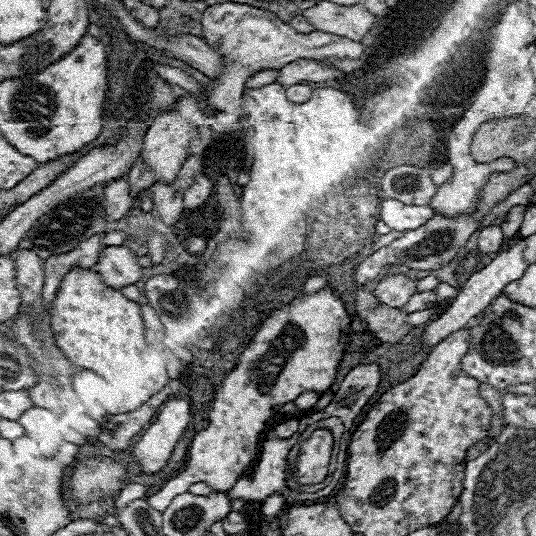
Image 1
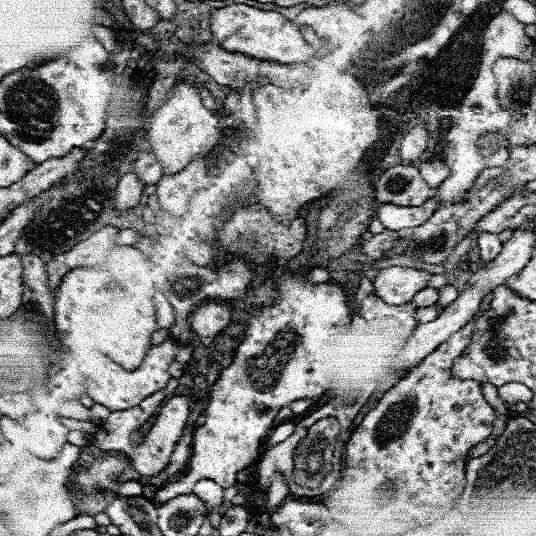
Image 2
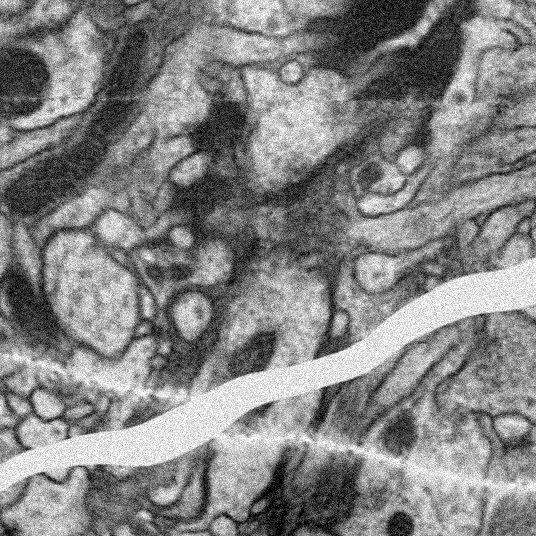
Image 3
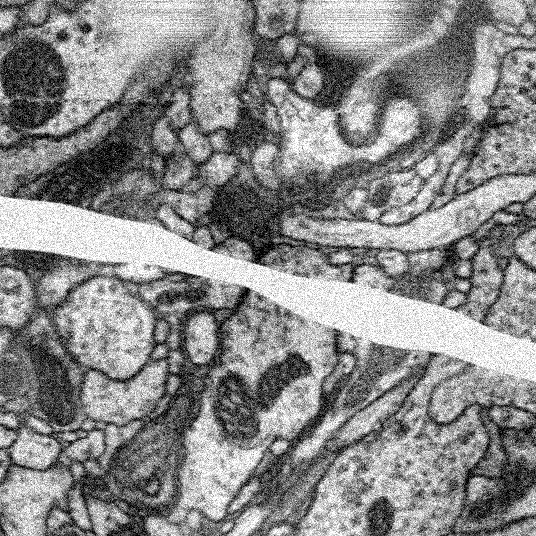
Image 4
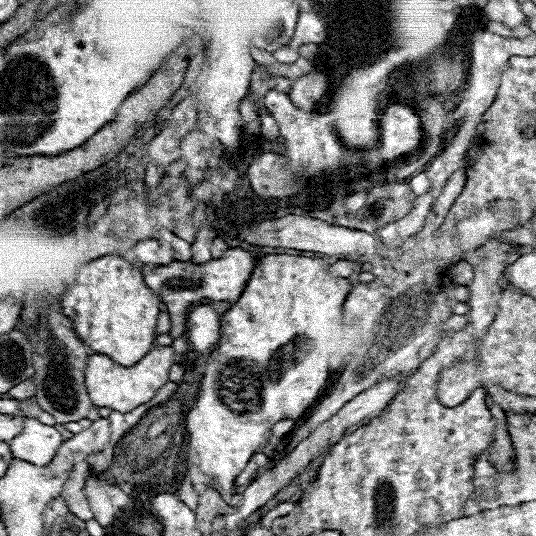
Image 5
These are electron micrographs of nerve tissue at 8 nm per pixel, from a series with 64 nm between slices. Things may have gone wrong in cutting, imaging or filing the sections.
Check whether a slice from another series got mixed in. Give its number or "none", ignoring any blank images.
none

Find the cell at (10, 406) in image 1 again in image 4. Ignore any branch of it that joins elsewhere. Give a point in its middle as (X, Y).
(20, 405)

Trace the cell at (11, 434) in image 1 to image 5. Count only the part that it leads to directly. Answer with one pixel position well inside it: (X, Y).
(4, 406)

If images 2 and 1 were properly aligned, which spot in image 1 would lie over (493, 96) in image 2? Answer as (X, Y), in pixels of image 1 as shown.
(495, 96)

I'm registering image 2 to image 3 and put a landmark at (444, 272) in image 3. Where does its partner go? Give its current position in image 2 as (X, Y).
(465, 286)

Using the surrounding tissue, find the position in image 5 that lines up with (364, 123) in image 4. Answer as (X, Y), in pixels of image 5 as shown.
(362, 129)

